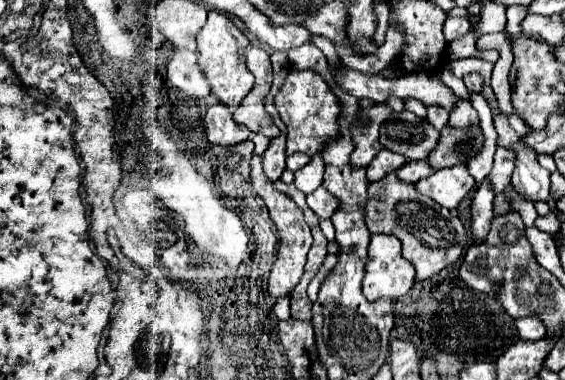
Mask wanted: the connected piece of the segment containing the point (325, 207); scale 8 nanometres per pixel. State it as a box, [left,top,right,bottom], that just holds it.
[308,186,340,218]

